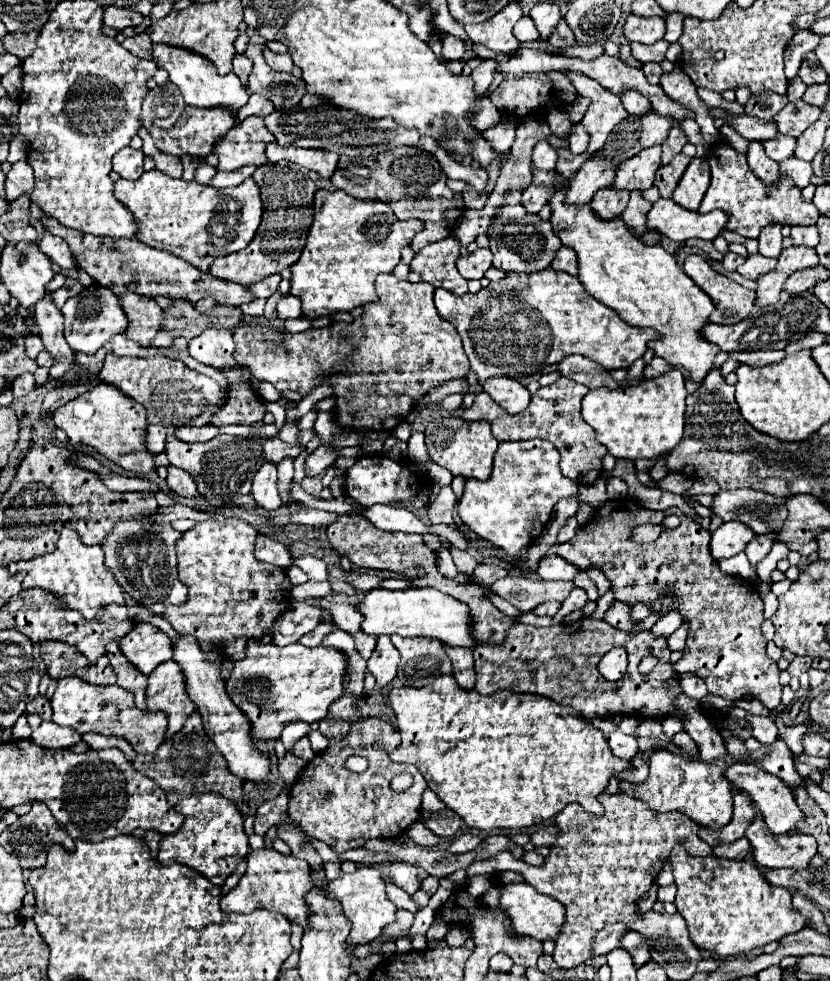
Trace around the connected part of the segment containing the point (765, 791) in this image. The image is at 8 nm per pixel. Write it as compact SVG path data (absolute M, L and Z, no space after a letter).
M732 764L726 768L724 772L726 780L730 780L738 790L744 790L752 796L752 800L756 802L756 806L760 808L762 816L764 816L764 822L768 826L768 830L772 834L784 834L784 832L790 832L790 828L794 828L798 822L802 822L806 816L804 812L798 808L796 800L794 800L794 794L792 794L792 788L782 780L778 778L776 774L770 774L766 770L760 770L752 764Z

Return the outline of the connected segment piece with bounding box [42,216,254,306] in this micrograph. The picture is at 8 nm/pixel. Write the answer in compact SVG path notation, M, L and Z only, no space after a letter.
M42 216L42 224L54 234L66 240L70 246L76 264L88 272L100 286L116 288L116 294L136 292L144 296L164 296L164 298L184 298L198 302L202 298L214 298L216 304L228 304L228 306L240 306L244 302L254 300L254 296L242 286L228 280L218 280L216 276L210 276L210 272L202 272L194 266L190 266L186 260L176 258L172 254L154 250L138 240L112 240L112 238L98 238L92 234L76 232L72 228L64 228L58 220L52 220L48 216Z

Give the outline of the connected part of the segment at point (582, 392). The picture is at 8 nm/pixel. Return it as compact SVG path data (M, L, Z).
M560 376L554 384L542 386L532 395L530 406L520 414L508 414L500 404L496 404L488 394L480 392L470 410L464 412L464 420L488 420L492 434L502 440L526 440L526 438L544 438L550 440L560 452L562 474L568 476L578 486L594 484L602 474L602 458L606 448L598 444L596 432L580 416L580 402L588 394L588 386L574 382L572 378Z

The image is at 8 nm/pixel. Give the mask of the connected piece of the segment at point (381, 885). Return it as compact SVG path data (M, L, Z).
M358 866L356 872L342 874L340 878L336 878L336 880L332 880L328 884L328 896L342 902L342 912L352 922L348 942L352 942L352 944L374 942L380 936L382 928L386 924L394 922L396 906L388 900L384 888L386 888L386 882L384 882L384 878L380 876L380 872L374 866Z

